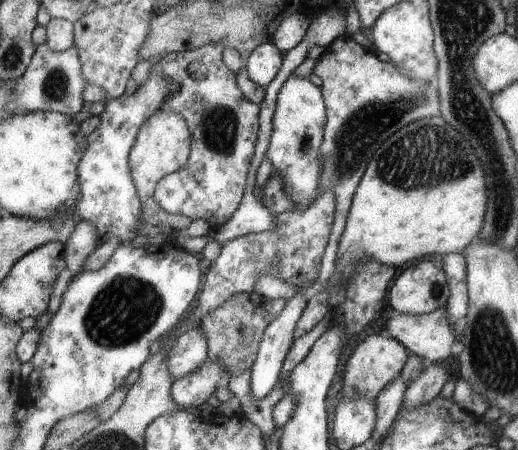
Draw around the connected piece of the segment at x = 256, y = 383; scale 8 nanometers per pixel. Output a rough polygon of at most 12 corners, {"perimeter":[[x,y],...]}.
{"perimeter":[[297,287],[267,326],[250,368],[262,402],[281,378],[310,289]]}

